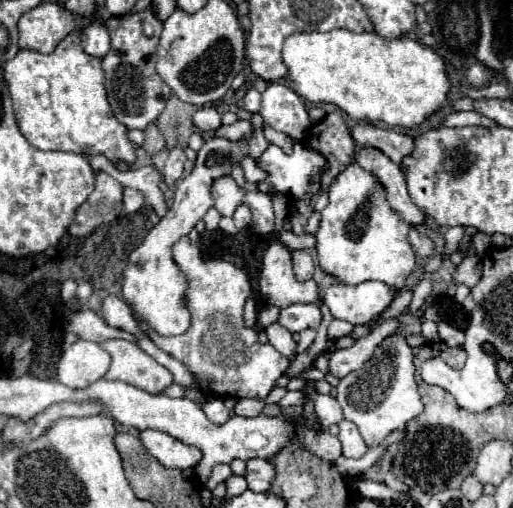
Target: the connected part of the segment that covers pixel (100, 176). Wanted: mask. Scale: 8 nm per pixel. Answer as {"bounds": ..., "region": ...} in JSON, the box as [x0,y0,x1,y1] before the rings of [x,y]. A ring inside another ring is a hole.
{"bounds":[69,172,123,236],"region":[[[97,172],[95,190],[79,206],[77,218],[69,228],[73,236],[91,236],[97,228],[111,224],[123,212],[123,186],[105,172]]]}

